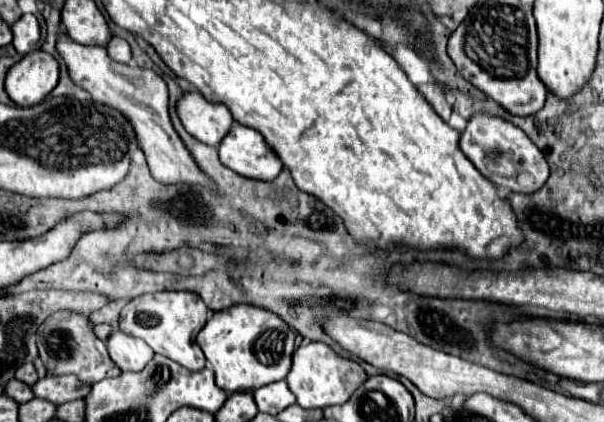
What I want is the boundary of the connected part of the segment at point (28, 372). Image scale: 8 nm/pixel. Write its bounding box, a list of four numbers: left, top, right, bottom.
[16,363,38,387]

